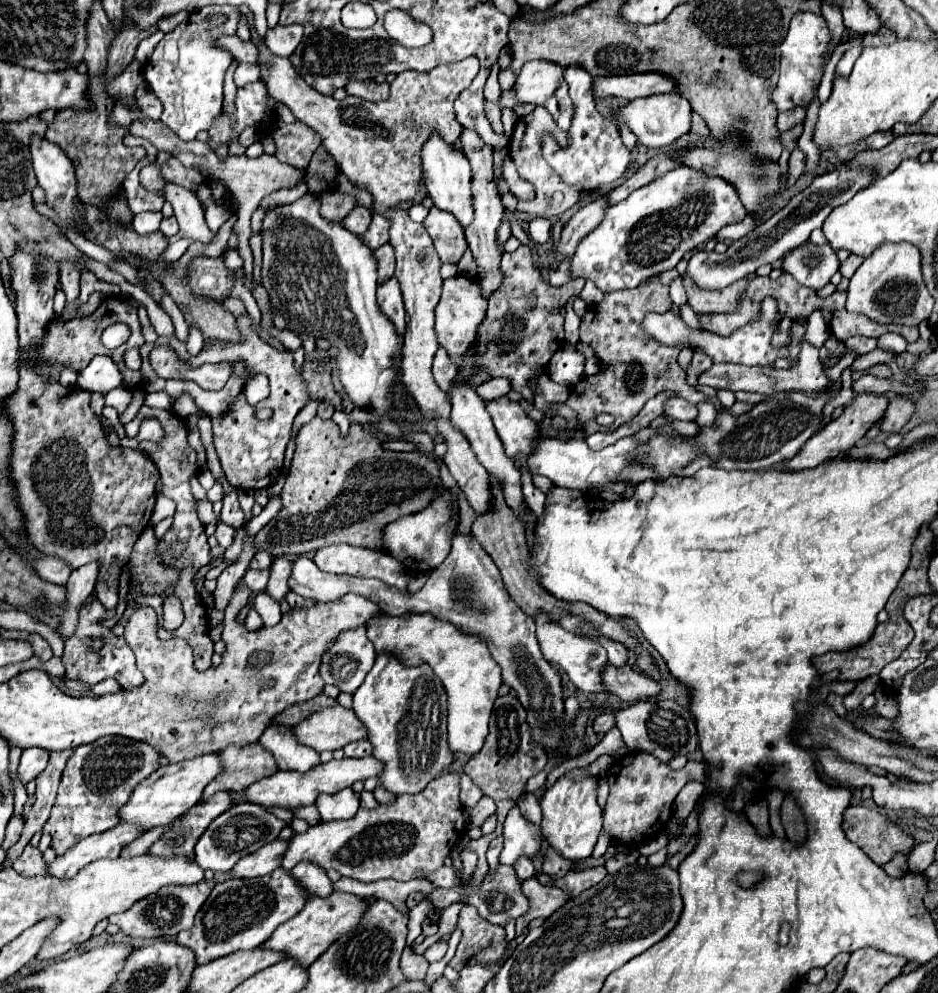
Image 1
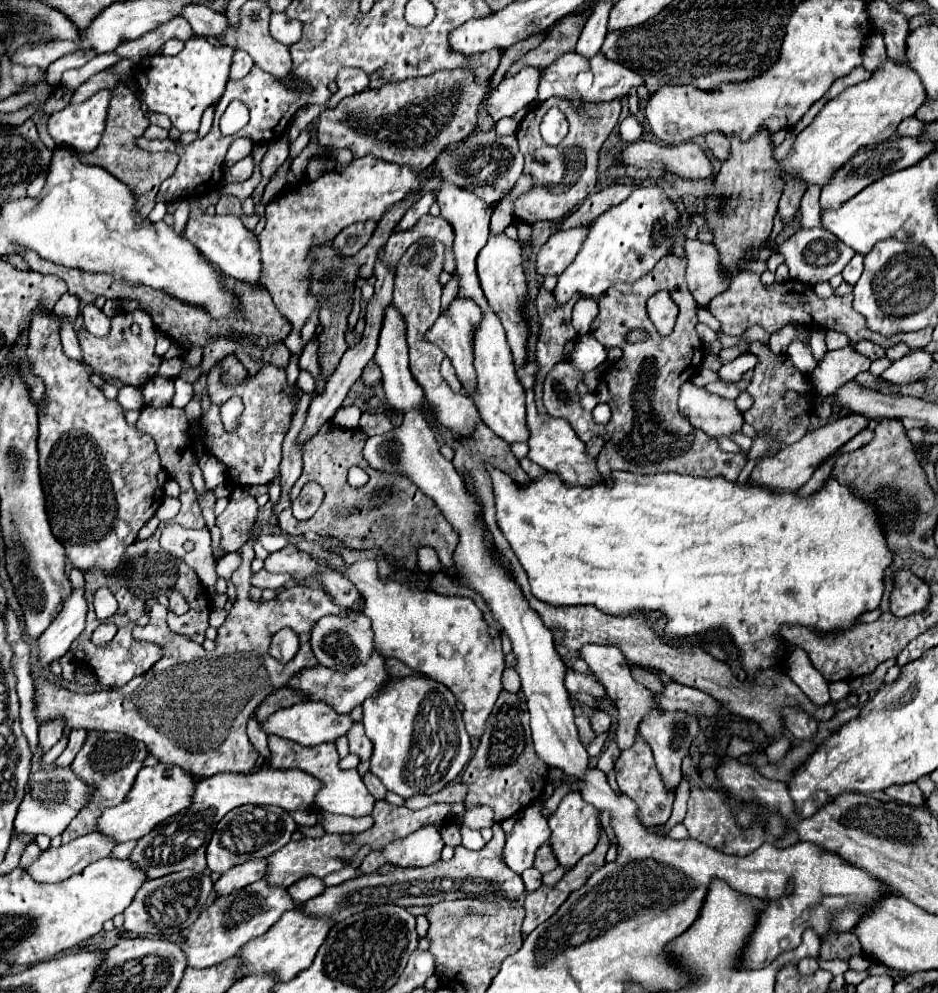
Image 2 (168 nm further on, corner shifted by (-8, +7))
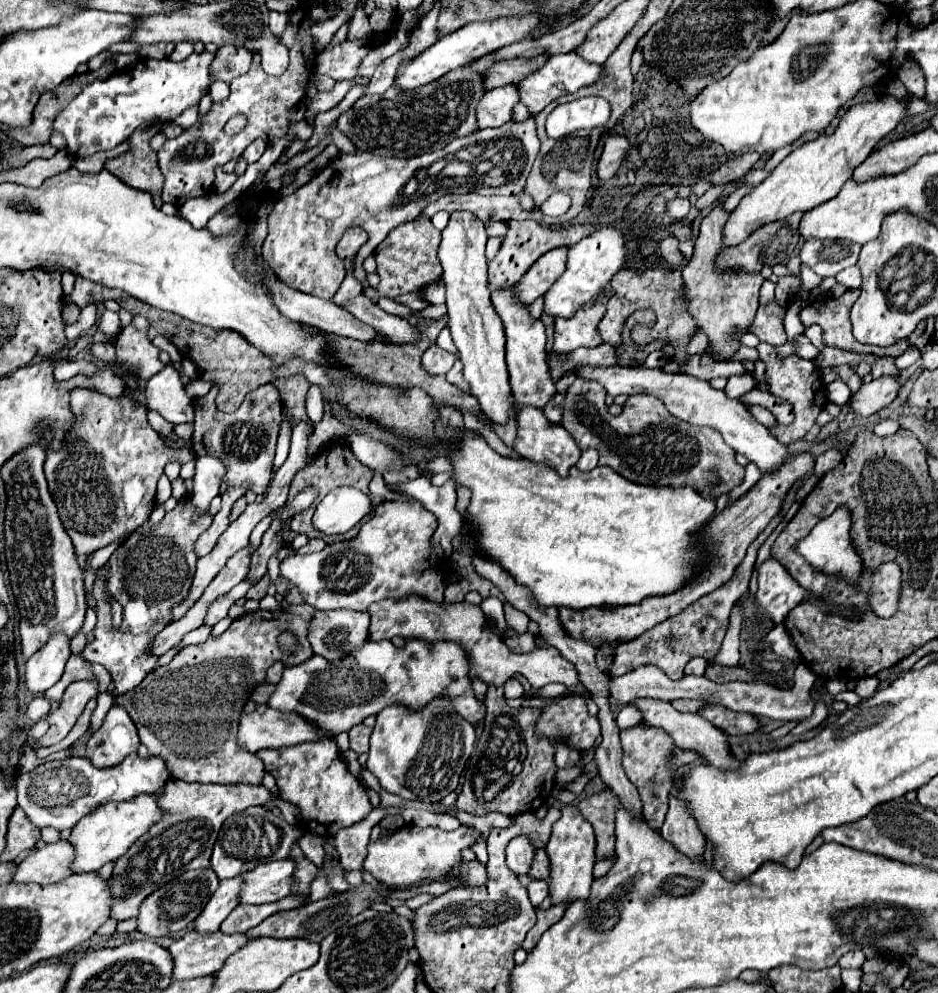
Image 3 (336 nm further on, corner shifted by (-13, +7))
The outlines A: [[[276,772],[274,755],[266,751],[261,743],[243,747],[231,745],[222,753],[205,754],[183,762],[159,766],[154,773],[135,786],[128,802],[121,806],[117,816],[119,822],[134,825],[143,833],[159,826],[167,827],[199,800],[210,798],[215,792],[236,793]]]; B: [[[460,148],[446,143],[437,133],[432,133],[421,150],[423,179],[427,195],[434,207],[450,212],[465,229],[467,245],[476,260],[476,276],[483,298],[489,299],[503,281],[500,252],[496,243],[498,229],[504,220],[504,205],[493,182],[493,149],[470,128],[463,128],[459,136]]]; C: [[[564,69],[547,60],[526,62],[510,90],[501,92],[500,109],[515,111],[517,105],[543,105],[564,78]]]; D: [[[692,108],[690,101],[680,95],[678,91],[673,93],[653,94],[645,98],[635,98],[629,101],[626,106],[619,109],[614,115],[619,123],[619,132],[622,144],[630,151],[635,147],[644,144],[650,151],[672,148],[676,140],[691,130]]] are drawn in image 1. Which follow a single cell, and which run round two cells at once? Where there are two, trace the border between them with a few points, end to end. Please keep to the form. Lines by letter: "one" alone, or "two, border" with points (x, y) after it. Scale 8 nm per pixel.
A: two, border (221, 753), (220, 771), (202, 790), (201, 798)
B: two, border (460, 148), (471, 169), (470, 186), (473, 218), (465, 229)
C: one
D: two, border (619, 124), (623, 122), (634, 134), (639, 144)

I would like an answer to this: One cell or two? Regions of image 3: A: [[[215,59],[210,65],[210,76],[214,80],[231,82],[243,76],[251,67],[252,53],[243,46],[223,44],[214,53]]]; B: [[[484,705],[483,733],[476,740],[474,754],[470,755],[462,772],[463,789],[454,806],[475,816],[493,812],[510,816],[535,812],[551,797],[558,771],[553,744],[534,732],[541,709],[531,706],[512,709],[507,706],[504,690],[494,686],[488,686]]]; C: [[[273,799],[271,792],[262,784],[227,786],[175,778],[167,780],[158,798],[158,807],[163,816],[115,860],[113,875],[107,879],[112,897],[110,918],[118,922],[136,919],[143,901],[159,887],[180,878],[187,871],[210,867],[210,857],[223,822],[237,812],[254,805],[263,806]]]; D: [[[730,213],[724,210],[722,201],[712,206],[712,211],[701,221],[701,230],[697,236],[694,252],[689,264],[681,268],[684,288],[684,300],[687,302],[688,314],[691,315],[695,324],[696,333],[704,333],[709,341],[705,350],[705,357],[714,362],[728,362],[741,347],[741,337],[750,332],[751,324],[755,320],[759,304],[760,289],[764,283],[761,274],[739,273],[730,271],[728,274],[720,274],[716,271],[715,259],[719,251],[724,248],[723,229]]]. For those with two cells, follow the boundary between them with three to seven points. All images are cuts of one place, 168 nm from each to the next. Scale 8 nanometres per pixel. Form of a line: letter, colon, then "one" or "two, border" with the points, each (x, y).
A: one
B: one
C: one
D: one

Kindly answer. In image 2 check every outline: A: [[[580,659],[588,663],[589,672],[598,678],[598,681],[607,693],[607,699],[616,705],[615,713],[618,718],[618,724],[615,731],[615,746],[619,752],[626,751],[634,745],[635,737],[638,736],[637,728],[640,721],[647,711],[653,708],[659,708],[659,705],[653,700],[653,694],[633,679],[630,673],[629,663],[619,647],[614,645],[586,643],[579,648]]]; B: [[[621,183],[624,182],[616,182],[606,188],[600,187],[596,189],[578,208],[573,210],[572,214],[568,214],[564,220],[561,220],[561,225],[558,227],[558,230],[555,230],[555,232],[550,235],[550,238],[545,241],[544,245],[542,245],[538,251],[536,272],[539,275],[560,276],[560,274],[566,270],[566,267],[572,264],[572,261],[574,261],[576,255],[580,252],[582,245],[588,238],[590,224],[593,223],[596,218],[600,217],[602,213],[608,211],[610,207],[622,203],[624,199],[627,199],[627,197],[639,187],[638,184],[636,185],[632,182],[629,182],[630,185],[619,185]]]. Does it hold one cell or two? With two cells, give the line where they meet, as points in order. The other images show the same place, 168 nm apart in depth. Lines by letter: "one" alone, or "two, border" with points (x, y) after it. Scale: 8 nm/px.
A: one
B: two, border (588, 226), (583, 224), (558, 230)

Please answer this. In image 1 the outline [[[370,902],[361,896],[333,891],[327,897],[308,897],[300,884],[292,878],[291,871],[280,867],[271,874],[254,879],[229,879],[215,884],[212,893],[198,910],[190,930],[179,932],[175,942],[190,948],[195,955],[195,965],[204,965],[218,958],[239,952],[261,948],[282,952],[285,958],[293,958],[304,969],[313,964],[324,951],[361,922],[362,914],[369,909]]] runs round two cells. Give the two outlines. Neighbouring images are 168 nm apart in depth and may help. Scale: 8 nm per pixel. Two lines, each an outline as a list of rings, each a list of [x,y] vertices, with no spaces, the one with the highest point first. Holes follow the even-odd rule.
[[[280,867],[276,868],[271,874],[265,874],[265,876],[259,878],[229,879],[214,885],[212,893],[198,910],[192,928],[179,932],[175,936],[175,942],[180,946],[190,948],[190,951],[195,955],[195,965],[204,965],[216,961],[218,958],[240,950],[253,950],[259,948],[262,942],[269,941],[274,930],[296,916],[307,901],[309,901],[308,895],[300,884],[292,878],[291,871],[286,871]]]
[[[333,891],[327,897],[309,897],[307,901],[290,921],[282,923],[269,938],[262,942],[261,949],[282,952],[285,958],[293,958],[304,969],[313,964],[324,951],[361,922],[362,914],[369,909],[370,902],[361,896]]]

